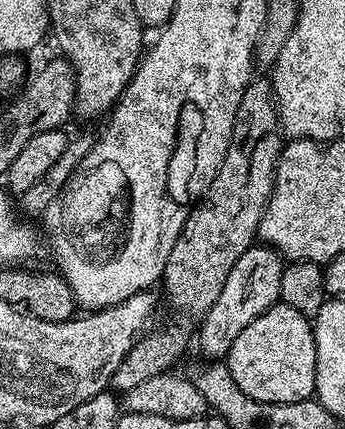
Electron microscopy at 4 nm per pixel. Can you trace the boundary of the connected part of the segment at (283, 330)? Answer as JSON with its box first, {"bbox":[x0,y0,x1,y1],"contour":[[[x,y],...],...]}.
{"bbox":[226,302,316,403],"contour":[[[282,302],[262,313],[262,317],[254,317],[254,321],[238,333],[234,345],[230,345],[226,362],[238,389],[242,389],[248,399],[259,403],[302,401],[316,394],[316,333],[313,324],[305,315],[298,313],[298,309],[290,309]]]}

